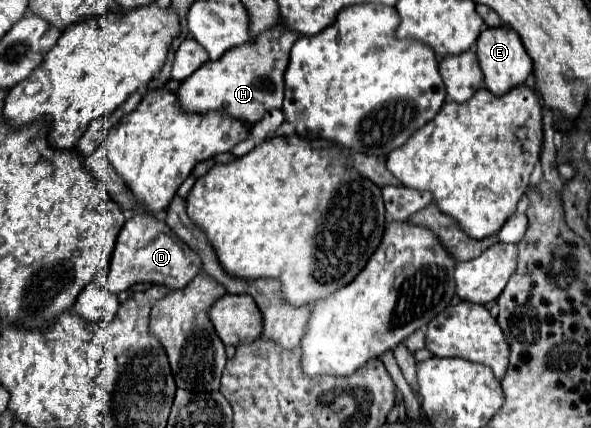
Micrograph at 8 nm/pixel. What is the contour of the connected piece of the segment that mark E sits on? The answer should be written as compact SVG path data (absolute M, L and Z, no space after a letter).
M501 25L499 29L483 29L477 41L477 59L483 71L483 83L485 89L489 89L493 95L505 95L507 91L511 91L513 87L519 87L525 83L525 79L533 73L533 63L531 57L527 55L519 35L507 27Z

